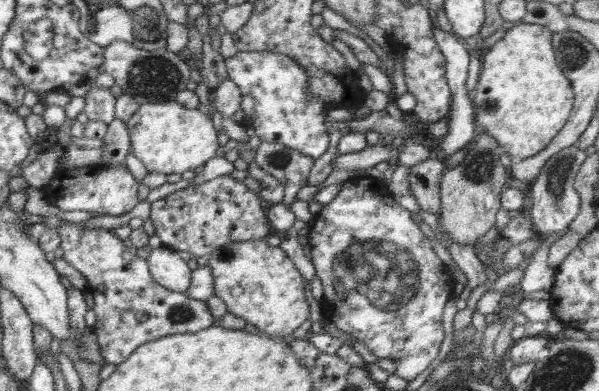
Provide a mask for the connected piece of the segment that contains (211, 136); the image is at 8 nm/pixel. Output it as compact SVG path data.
M176 100L140 105L125 123L130 135L129 150L144 163L147 172L182 174L205 165L218 152L218 135L212 119L198 108L185 108Z

